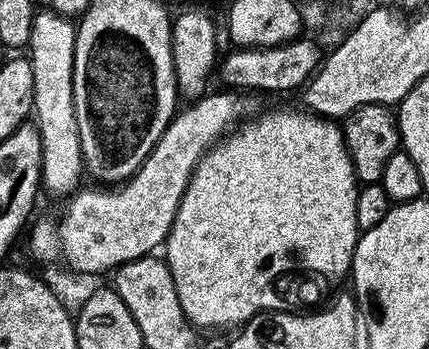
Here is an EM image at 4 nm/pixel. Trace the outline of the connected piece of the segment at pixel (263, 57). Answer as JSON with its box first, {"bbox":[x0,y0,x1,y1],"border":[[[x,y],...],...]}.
{"bbox":[218,36,322,94],"border":[[[301,36],[292,42],[287,42],[274,48],[262,48],[261,50],[249,50],[236,48],[233,54],[223,55],[218,66],[218,74],[224,77],[228,88],[235,88],[240,92],[248,90],[269,90],[276,94],[279,90],[296,90],[308,85],[312,81],[322,61],[322,50],[315,46],[307,36]]]}

